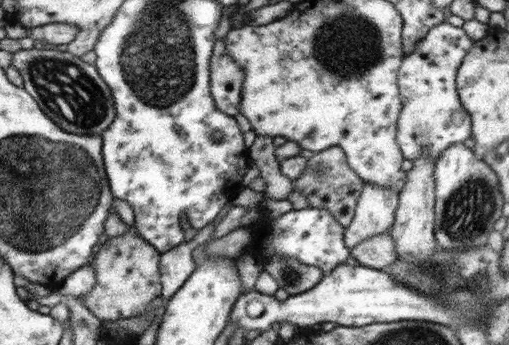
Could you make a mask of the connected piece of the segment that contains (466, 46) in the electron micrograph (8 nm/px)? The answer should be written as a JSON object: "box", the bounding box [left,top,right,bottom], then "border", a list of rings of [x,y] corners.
{"box":[396,21,474,162],"border":[[[445,21],[431,27],[425,37],[416,42],[414,50],[403,57],[398,71],[402,111],[397,120],[396,143],[404,159],[417,159],[425,153],[435,162],[447,147],[470,138],[472,121],[460,103],[456,76],[474,43],[463,28]]]}

